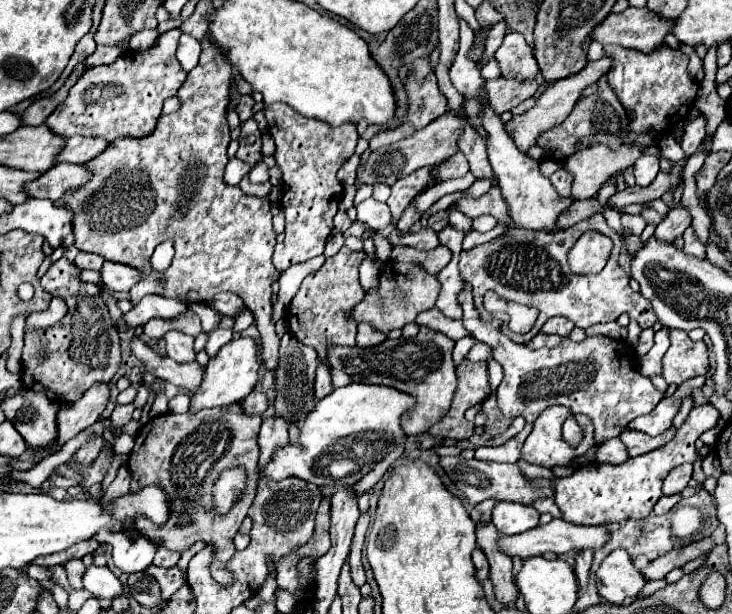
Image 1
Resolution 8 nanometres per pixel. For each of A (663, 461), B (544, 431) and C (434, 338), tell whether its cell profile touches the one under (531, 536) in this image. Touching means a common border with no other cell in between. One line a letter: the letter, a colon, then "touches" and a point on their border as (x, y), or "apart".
A: touches (580, 524)
B: apart
C: apart

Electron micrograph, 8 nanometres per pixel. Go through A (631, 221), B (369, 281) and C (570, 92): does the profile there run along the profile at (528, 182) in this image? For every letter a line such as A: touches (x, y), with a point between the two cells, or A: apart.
A: apart
B: apart
C: touches (513, 140)

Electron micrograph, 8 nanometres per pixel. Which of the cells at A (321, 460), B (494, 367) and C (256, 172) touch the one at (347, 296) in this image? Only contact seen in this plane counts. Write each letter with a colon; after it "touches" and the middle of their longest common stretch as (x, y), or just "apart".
A: touches (326, 395)
B: apart
C: apart

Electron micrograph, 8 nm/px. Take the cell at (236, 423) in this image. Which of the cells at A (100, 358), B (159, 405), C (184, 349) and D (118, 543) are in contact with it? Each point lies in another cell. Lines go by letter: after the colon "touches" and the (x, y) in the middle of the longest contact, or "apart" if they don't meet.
A: apart
B: touches (159, 415)
C: apart
D: touches (149, 539)

